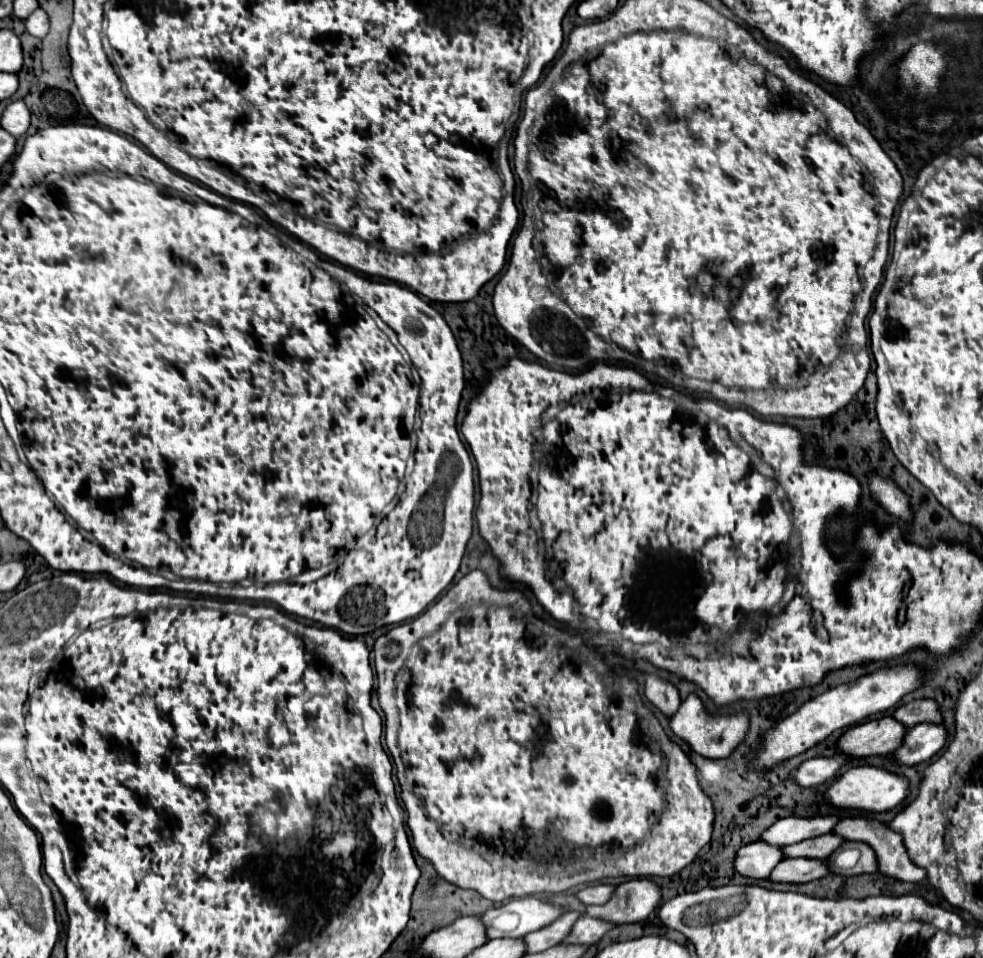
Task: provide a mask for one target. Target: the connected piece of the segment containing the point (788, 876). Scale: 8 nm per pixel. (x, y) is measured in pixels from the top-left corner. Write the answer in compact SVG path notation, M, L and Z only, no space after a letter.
M786 858L782 860L768 876L770 882L788 882L788 884L804 884L828 876L824 860L814 858Z

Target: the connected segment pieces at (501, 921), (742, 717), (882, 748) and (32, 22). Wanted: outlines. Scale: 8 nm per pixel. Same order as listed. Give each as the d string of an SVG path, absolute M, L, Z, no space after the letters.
M536 896L512 898L498 908L490 908L480 914L480 922L486 928L488 940L492 938L522 938L528 932L540 930L552 918L558 918L562 908L552 906Z
M690 694L678 708L678 712L672 716L670 720L670 728L672 732L682 738L696 754L704 756L704 758L728 758L734 748L744 740L746 730L748 730L748 714L734 714L734 716L726 716L726 714L710 714L702 700L696 694Z
M884 716L846 730L838 738L836 748L840 754L846 754L848 758L890 754L892 750L898 748L898 744L902 744L904 732L906 728L900 722L894 722L894 718Z
M42 8L34 10L34 14L24 24L26 24L26 30L36 38L44 38L48 34L48 16Z

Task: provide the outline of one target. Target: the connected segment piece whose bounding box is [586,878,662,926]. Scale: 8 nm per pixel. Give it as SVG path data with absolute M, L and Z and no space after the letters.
M628 880L616 886L610 900L602 906L588 906L586 914L592 918L612 922L616 926L620 924L632 924L646 920L654 908L660 904L660 888L648 880Z

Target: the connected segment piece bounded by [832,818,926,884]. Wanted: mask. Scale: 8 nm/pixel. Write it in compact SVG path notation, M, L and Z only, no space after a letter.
M842 818L842 820L834 826L832 834L840 836L842 840L848 840L848 842L864 842L864 844L868 844L868 846L874 850L874 854L876 854L878 872L884 874L884 876L888 876L888 878L894 878L894 880L900 880L900 882L914 882L914 884L916 884L916 882L920 882L920 880L926 876L926 872L924 872L922 868L914 866L914 864L906 858L906 850L902 850L902 844L900 844L902 840L900 840L898 834L894 834L894 832L888 828L888 824L884 824L884 822L868 820L868 818Z

